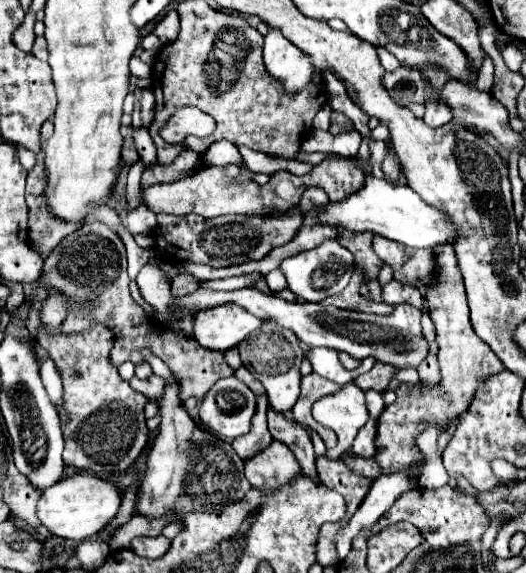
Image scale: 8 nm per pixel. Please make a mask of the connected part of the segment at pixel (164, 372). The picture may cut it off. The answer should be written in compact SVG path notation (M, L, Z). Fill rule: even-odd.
M143 349L141 353L147 357L147 361L149 361L151 369L153 369L153 375L159 375L159 377L163 377L163 379L167 379L167 381L173 381L173 373L169 371L169 367L167 367L159 357L155 357L149 349Z

